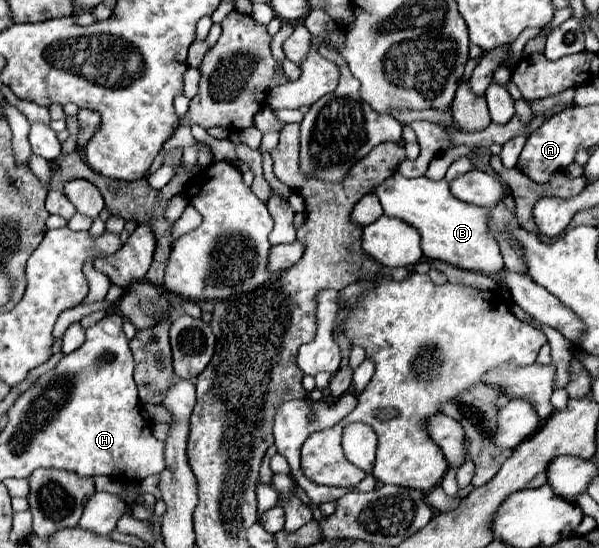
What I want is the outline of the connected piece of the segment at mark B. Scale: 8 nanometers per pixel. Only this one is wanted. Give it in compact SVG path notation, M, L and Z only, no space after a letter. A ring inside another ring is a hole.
M395 173L381 185L373 189L379 197L383 213L387 217L397 217L415 227L421 235L421 251L427 259L439 259L451 263L459 269L479 271L479 273L499 273L503 269L503 259L497 241L487 233L487 213L485 207L467 205L449 193L445 179L431 181L427 177L407 179Z

